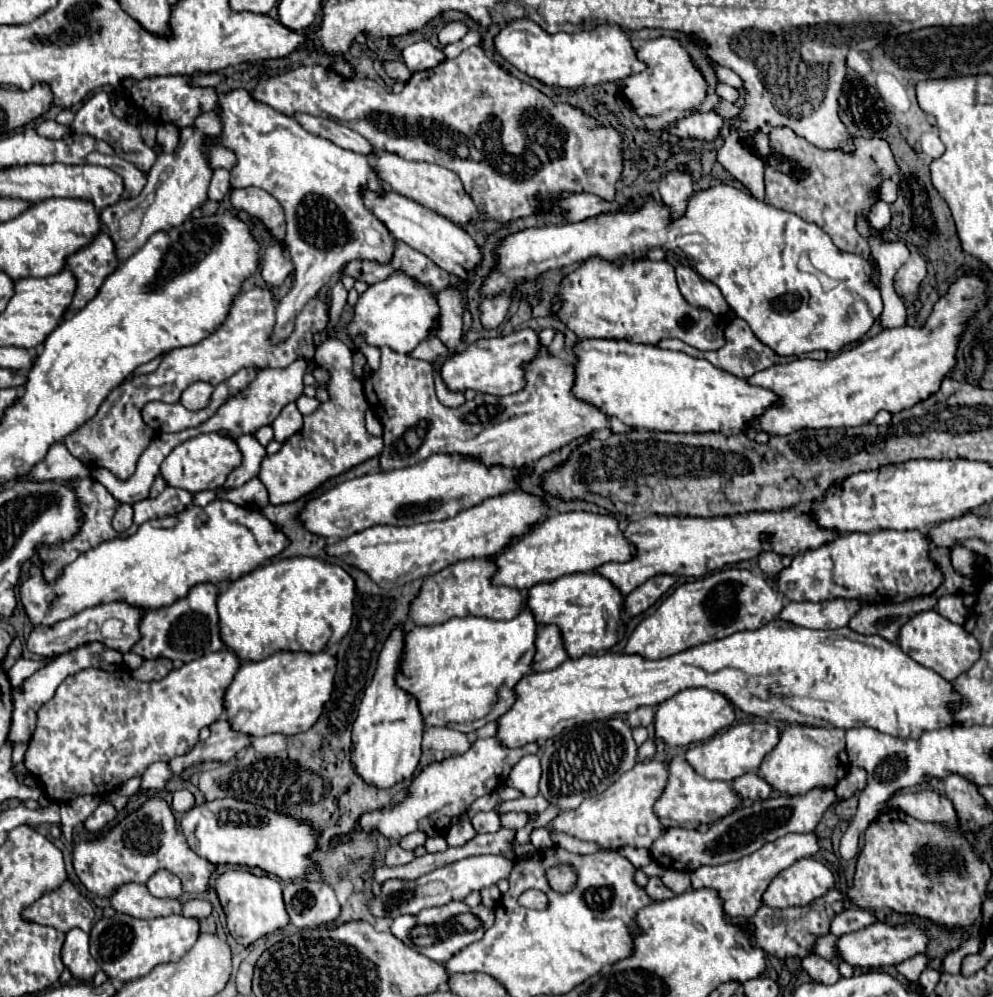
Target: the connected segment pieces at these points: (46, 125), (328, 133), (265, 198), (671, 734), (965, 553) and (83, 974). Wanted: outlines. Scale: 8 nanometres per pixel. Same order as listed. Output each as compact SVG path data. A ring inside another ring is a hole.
M43 121L39 127L36 128L37 133L41 137L47 137L47 139L59 139L67 133L67 127L59 125L57 121Z
M295 113L293 117L309 133L323 137L323 139L329 139L343 149L349 149L349 151L361 153L361 155L365 155L365 153L369 155L373 151L373 145L365 137L361 137L359 133L351 131L349 127L345 127L337 121L331 121L331 119L325 119L325 117L311 117L311 115L305 115L305 113Z
M255 187L231 189L229 199L231 199L231 205L237 211L247 211L249 215L259 217L279 241L285 239L285 215L283 215L283 209L281 209L279 201L275 201L267 191L255 189Z
M703 687L685 689L663 701L655 713L655 735L667 745L691 745L713 737L717 731L729 727L735 721L735 709L727 697Z
M953 547L951 561L953 561L953 567L957 569L957 573L967 575L967 577L971 577L975 573L975 569L973 569L973 553L969 549Z
M71 929L61 949L61 961L79 981L91 981L99 971L95 959L89 955L89 935L81 929Z

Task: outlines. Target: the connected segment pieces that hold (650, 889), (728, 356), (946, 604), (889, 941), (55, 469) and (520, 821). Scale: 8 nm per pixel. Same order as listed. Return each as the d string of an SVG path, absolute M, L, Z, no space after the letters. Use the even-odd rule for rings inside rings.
M655 877L655 879L651 879L651 881L647 883L645 893L647 893L653 901L665 901L665 899L675 897L675 893L673 893L671 889L667 889L667 887L661 883L661 879L659 879L659 877Z
M739 317L733 319L733 321L727 325L725 333L727 333L727 345L723 345L723 349L717 349L717 351L699 351L699 349L695 349L695 347L683 343L683 341L679 341L679 339L663 339L663 341L657 343L657 345L659 345L661 349L683 351L683 353L687 353L687 355L691 355L691 357L707 359L707 361L711 361L717 369L723 369L723 371L727 371L727 373L731 373L731 375L735 375L735 377L751 377L753 373L763 371L763 369L767 369L767 367L771 367L771 365L789 363L789 361L795 359L795 357L781 357L781 355L777 355L771 347L763 345L763 343L755 337L755 333L751 331L751 327L749 327L743 319L739 319Z
M945 595L937 601L937 607L935 607L945 619L957 623L957 625L963 625L965 623L965 615L967 615L967 609L963 605L963 597L959 595Z
M873 923L869 927L863 927L855 933L845 933L837 939L837 955L841 961L849 963L851 967L859 969L881 969L881 967L891 967L897 965L917 953L923 953L927 947L927 937L923 931L913 925L889 925L889 923Z
M55 443L51 445L47 457L37 463L33 467L33 471L23 477L23 479L31 479L31 481L55 481L55 479L71 479L71 477L87 477L91 475L91 471L75 457L71 457L71 453L67 451L67 447L63 443Z
M507 813L501 817L503 827L511 827L511 829L521 829L521 827L525 827L527 821L529 821L529 815L525 815L525 813Z

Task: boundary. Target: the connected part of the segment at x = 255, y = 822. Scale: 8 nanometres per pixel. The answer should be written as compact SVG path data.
M233 797L215 799L193 807L181 817L179 829L185 835L189 847L213 865L229 863L259 867L283 881L303 877L313 869L309 853L315 849L317 831L287 815L273 813L259 805L241 803Z

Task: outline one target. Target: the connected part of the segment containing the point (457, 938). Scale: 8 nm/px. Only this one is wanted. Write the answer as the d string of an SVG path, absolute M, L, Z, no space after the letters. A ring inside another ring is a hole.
M451 901L447 905L435 907L435 909L423 909L417 915L401 915L393 921L391 925L391 933L401 939L407 947L423 953L425 957L429 957L435 963L445 963L449 957L453 957L457 951L461 951L463 947L467 947L473 941L479 941L483 937L483 933L493 925L495 921L495 913L493 909L485 907L485 905L477 905L477 907L467 907L463 901ZM463 913L471 913L473 917L479 919L479 927L477 929L465 929L461 923L457 923L457 917Z

